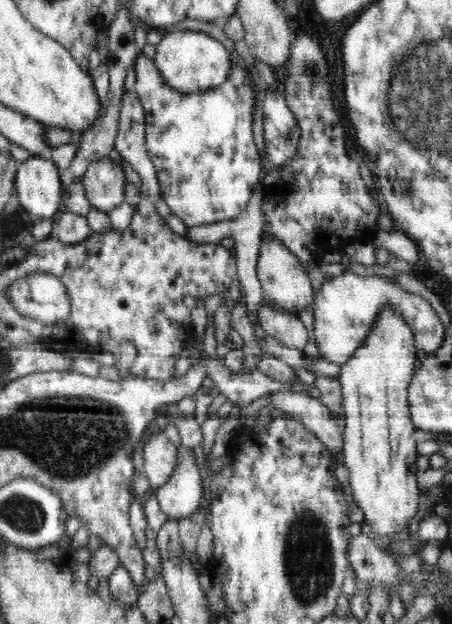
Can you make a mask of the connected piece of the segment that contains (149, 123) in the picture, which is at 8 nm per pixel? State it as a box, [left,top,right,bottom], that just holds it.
[131,50,263,228]

